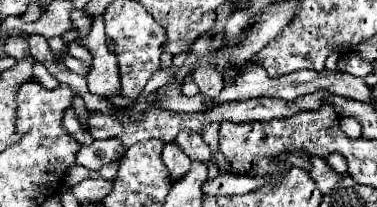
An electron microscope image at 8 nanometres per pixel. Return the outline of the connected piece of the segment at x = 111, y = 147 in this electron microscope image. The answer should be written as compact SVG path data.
M118 138L94 140L88 148L80 146L80 152L76 154L76 164L86 166L90 170L98 170L100 166L116 160L118 152L124 152L124 146Z

